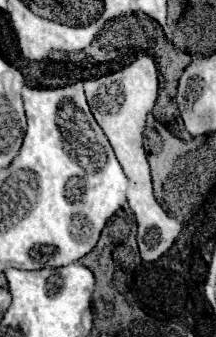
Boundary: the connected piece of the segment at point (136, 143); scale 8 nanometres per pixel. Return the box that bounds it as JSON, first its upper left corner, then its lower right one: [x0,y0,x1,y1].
[84,54,182,262]

